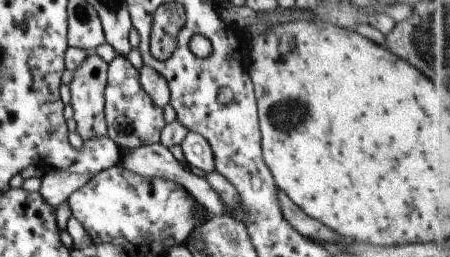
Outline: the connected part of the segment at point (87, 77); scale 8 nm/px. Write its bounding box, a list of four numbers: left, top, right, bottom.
[69,52,108,141]

